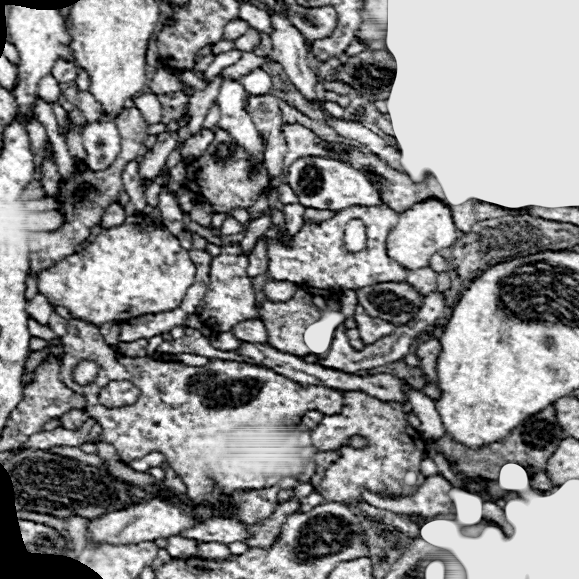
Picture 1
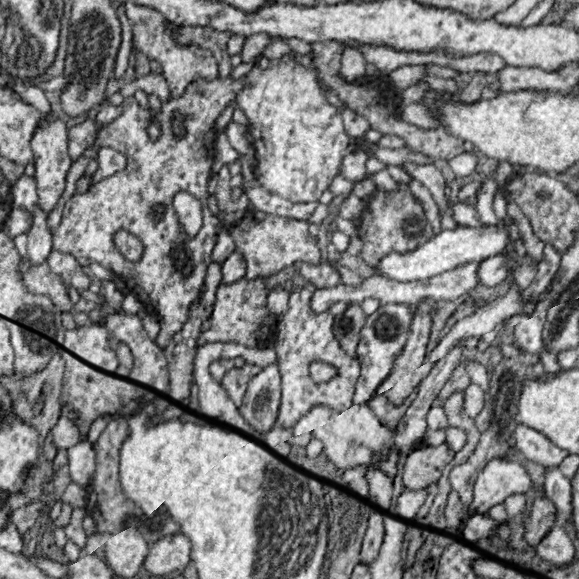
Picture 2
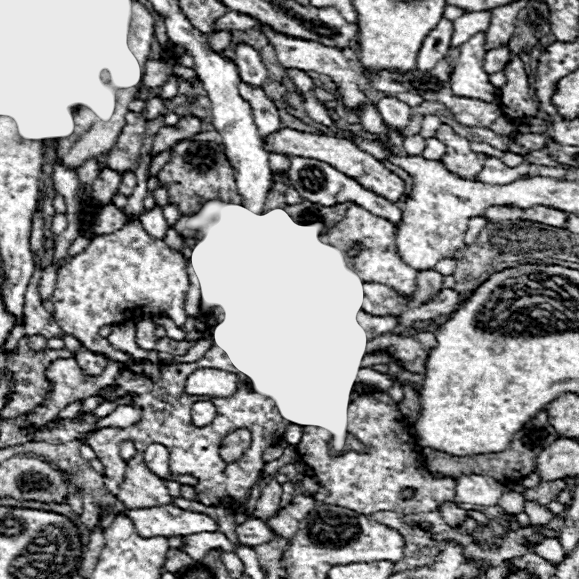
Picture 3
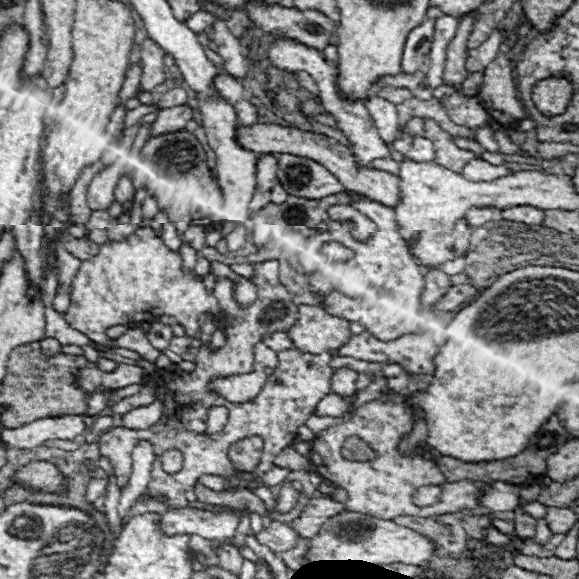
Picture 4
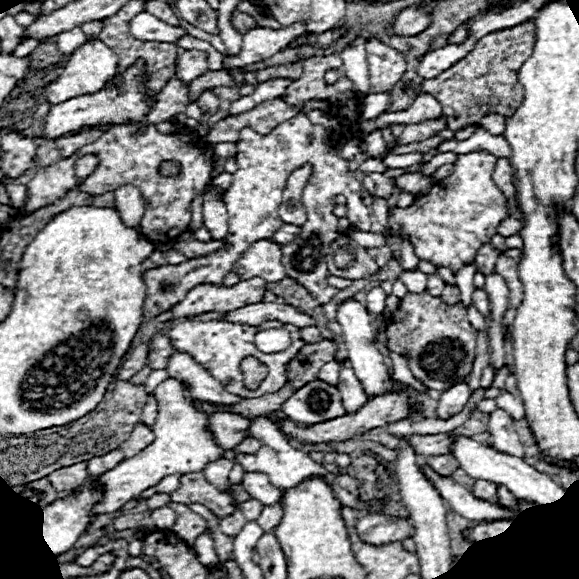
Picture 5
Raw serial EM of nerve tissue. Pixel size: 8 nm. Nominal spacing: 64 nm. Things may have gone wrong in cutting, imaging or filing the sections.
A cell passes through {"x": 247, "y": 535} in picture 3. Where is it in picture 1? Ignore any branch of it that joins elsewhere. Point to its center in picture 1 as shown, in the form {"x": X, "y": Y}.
{"x": 216, "y": 530}

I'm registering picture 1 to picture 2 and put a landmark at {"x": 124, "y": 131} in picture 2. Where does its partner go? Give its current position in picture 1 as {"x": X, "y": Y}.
{"x": 125, "y": 448}

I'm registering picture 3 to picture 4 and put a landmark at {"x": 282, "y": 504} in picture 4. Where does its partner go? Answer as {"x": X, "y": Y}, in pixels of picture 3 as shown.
{"x": 267, "y": 501}

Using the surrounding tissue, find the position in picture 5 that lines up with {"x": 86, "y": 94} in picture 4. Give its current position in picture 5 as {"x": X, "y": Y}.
{"x": 545, "y": 375}

